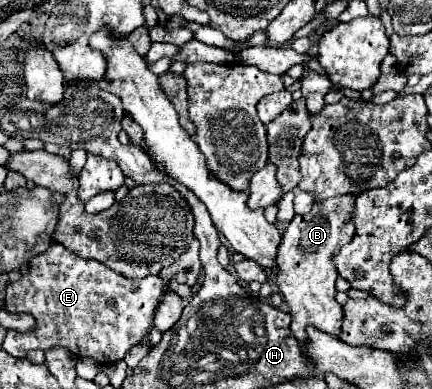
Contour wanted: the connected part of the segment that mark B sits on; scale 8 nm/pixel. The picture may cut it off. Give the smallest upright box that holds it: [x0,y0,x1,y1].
[276,195,356,343]

